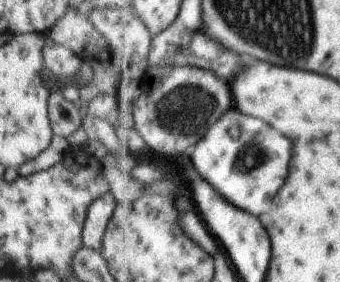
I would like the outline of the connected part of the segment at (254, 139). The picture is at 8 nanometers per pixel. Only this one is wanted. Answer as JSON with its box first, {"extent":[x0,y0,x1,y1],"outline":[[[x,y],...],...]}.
{"extent":[190,109,294,215],"outline":[[[238,109],[227,111],[196,144],[190,158],[196,169],[218,190],[218,193],[254,215],[270,209],[274,197],[284,187],[290,173],[294,143],[278,133],[270,123],[248,117]]]}

